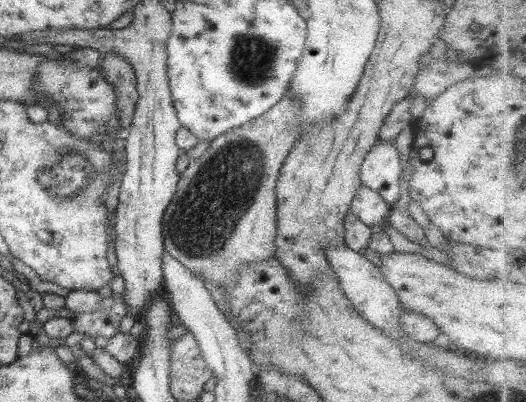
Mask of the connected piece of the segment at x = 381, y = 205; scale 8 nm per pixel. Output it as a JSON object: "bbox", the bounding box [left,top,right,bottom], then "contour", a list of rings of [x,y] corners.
{"bbox":[350,186,392,225],"contour":[[[361,186],[351,203],[350,211],[365,225],[384,225],[392,206],[387,204],[377,191]]]}

